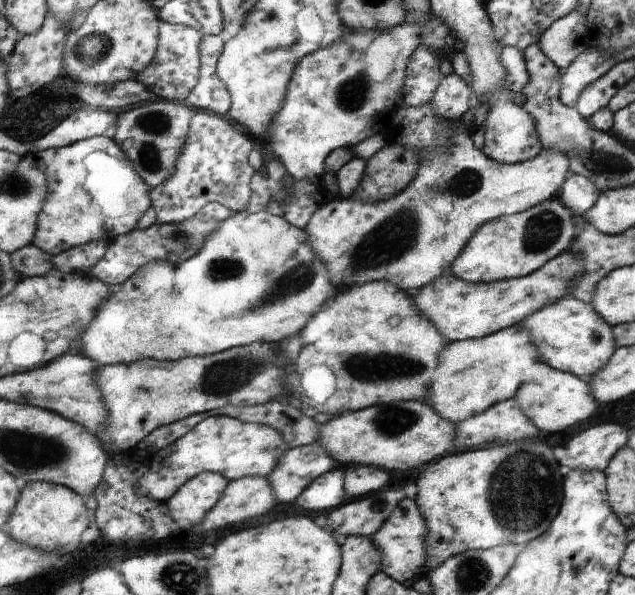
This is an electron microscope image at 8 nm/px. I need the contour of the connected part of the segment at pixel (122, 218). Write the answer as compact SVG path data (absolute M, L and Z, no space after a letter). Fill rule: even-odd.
M110 133L79 140L67 147L38 151L35 155L42 172L48 176L50 188L48 200L39 218L35 244L52 255L64 254L71 248L89 243L90 240L112 244L118 236L136 229L140 216L153 204L150 202L149 184L142 180L133 167L133 161L129 160L129 155L117 141L111 139Z

